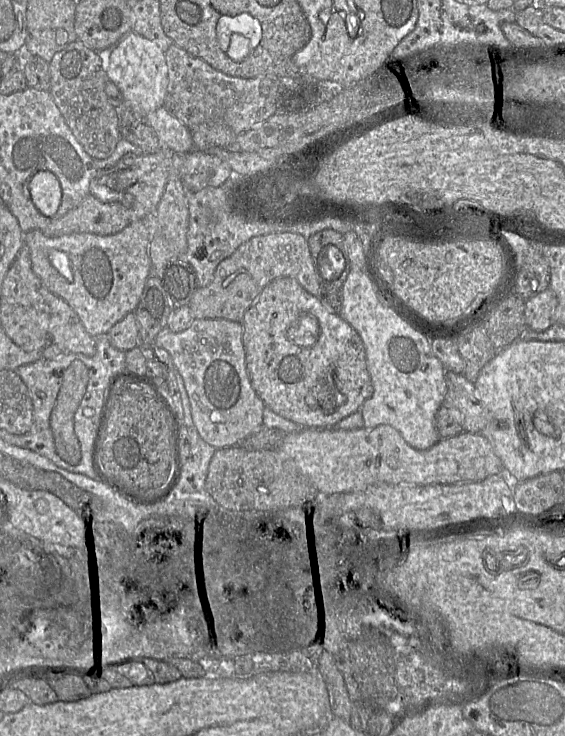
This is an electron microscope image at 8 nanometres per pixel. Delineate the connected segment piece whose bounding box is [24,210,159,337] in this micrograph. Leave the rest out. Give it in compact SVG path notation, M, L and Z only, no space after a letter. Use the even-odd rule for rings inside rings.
M157 210L140 220L132 221L122 231L111 235L73 233L48 237L35 229L24 234L24 243L30 250L33 272L54 295L66 301L77 313L84 328L92 337L107 335L110 329L138 306L147 279L151 276L149 243L159 233ZM58 255L58 261L53 256Z

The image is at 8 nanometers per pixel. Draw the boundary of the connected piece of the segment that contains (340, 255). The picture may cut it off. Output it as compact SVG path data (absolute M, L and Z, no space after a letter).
M324 229L313 234L308 245L321 286L342 287L351 269L343 234Z

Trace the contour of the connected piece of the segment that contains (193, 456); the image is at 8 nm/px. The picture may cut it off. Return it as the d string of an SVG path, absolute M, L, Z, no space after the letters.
M195 425L188 429L190 454L183 462L180 479L169 495L173 500L187 500L191 493L205 490L208 467L217 450L201 438Z

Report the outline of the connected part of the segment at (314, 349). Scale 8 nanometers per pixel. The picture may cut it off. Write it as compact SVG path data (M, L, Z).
M279 277L268 283L244 313L242 326L246 367L254 390L263 400L265 406L278 415L299 424L300 427L334 428L342 419L360 411L363 403L373 395L374 388L367 369L365 346L360 335L338 312L330 310L319 297L310 294L295 278Z

